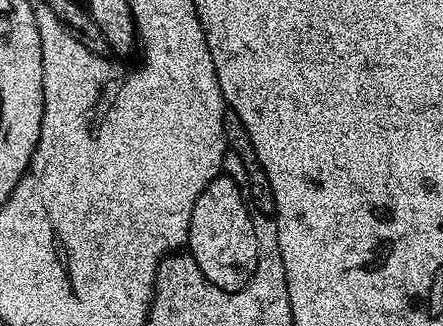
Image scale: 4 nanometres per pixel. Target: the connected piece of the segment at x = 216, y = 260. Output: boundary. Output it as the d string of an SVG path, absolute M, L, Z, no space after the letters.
M215 175L200 191L196 207L192 207L188 253L196 259L204 276L224 291L234 293L252 279L258 262L258 236L247 194L239 182Z

